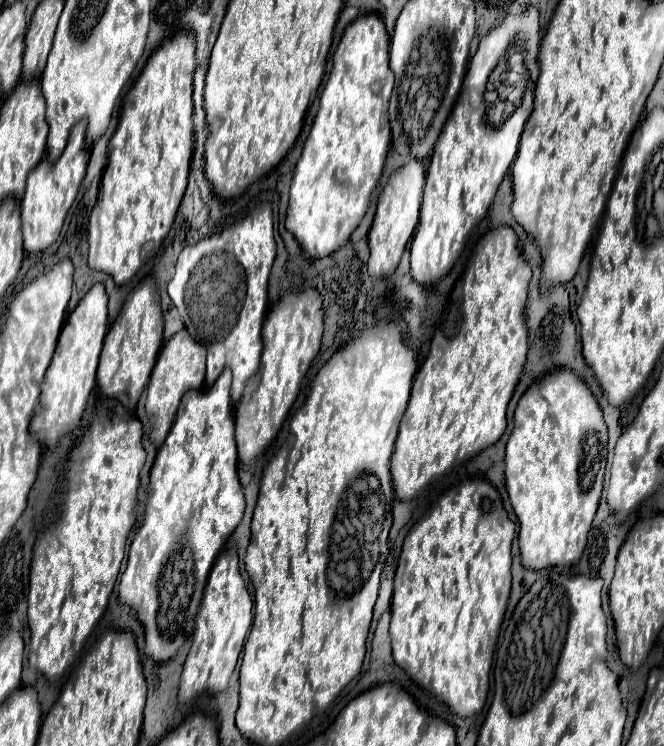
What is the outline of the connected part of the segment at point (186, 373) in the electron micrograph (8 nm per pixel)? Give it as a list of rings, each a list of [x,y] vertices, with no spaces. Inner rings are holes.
[[[186,329],[178,331],[170,341],[160,351],[160,357],[154,365],[154,371],[150,375],[148,383],[148,393],[146,393],[146,413],[150,415],[152,421],[152,435],[150,439],[154,441],[156,447],[160,447],[174,423],[176,409],[180,405],[180,399],[186,391],[190,389],[200,389],[204,383],[204,371],[206,371],[206,349],[198,345]]]

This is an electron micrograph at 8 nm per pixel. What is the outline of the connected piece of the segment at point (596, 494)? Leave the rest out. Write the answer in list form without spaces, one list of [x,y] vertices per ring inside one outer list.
[[[570,369],[544,375],[520,397],[504,461],[506,489],[520,523],[518,545],[526,569],[580,561],[602,493],[606,443],[608,433],[598,401]]]

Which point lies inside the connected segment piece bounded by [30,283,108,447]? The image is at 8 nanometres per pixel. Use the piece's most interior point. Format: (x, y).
(72, 375)

